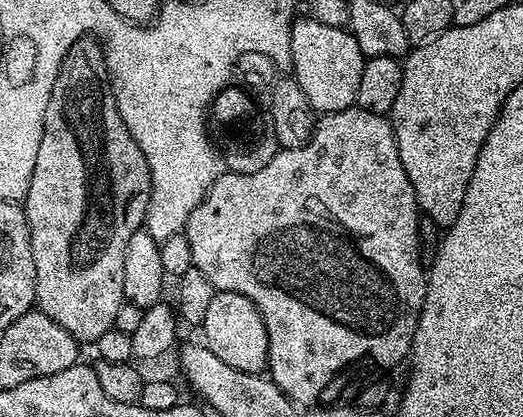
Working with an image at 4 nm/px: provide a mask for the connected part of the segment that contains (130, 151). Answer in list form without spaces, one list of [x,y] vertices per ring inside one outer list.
[[[85,36],[79,38],[66,52],[66,56],[60,65],[58,76],[54,80],[54,88],[50,92],[50,104],[46,104],[46,120],[42,128],[42,144],[38,144],[38,160],[34,160],[34,176],[30,176],[30,188],[22,200],[22,209],[28,221],[30,232],[30,248],[32,259],[36,269],[36,301],[35,305],[54,324],[62,324],[70,336],[74,336],[81,344],[95,344],[102,336],[102,332],[113,329],[118,316],[118,308],[124,300],[124,289],[122,288],[122,264],[126,256],[126,240],[134,236],[136,230],[141,229],[144,217],[148,214],[148,201],[152,191],[152,177],[150,176],[150,164],[146,164],[146,156],[142,156],[142,148],[130,136],[122,116],[118,112],[118,104],[112,95],[112,82],[108,79],[108,66],[104,62],[103,45],[95,37]]]

